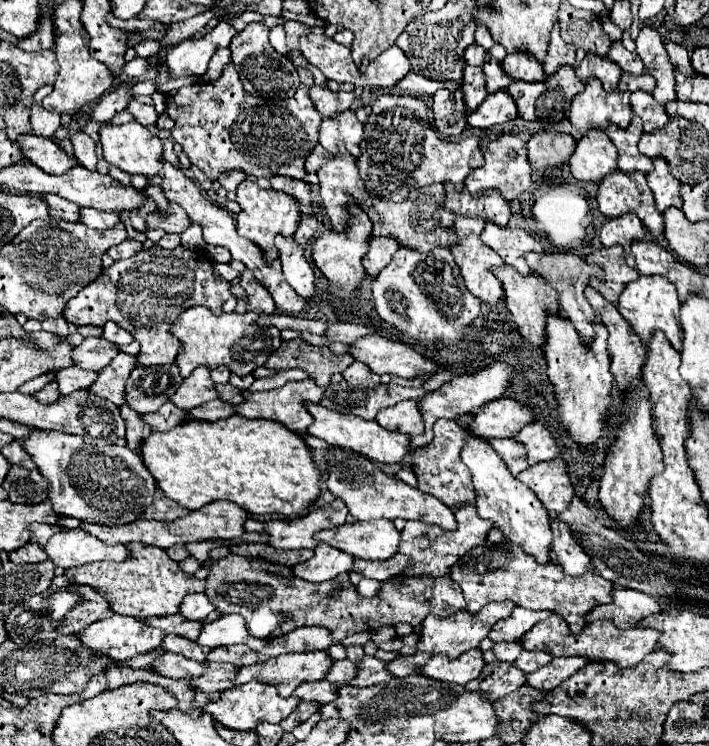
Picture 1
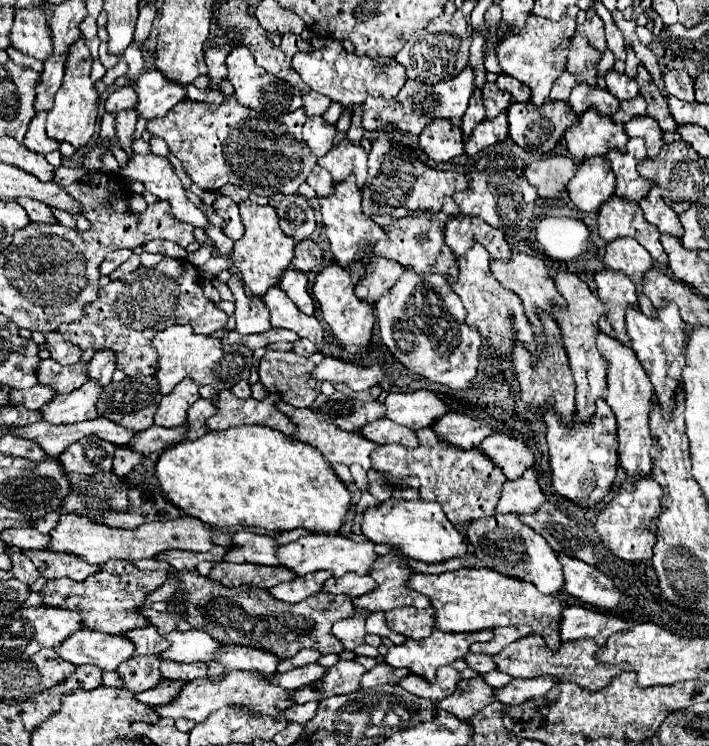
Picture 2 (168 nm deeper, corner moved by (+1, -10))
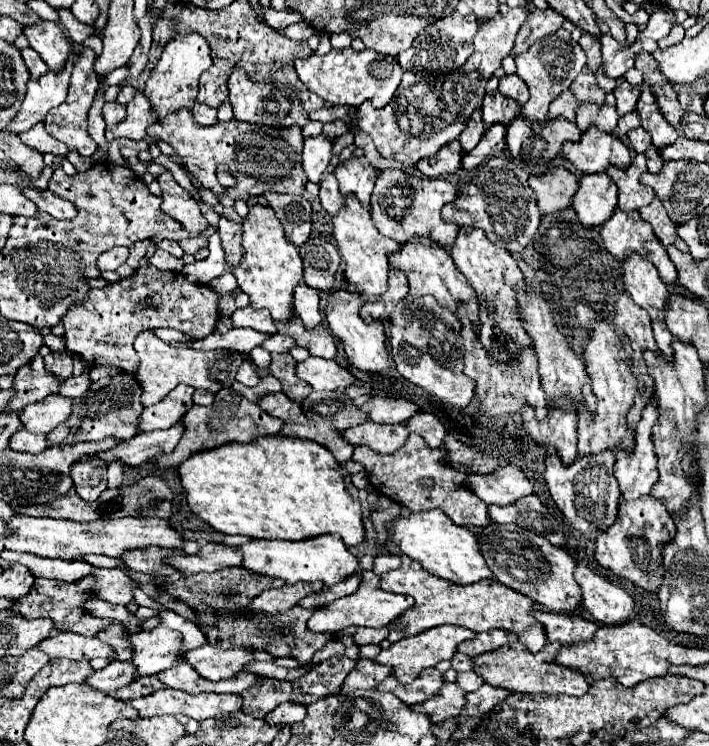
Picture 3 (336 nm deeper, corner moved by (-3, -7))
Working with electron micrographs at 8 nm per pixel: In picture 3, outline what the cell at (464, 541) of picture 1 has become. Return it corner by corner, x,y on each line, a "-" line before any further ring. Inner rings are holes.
363,571
361,577
361,585
355,593
351,593
349,597
337,599
329,605
325,605
325,609
319,609
313,613
313,617
309,619
309,629
315,633
337,633
339,629
345,629
349,625
357,625
357,627
385,627
389,621
393,621
395,617
399,617
401,613
405,613
405,609
409,609
409,605
413,605
413,597
405,597
405,595
395,595
389,593
385,589
381,589
381,577
375,571

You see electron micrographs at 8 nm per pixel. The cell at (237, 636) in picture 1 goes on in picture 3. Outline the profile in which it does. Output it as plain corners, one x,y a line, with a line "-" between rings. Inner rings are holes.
157,627
141,631
131,635
129,641
135,649
135,657
131,661
141,675
155,675
185,661
185,653
181,653
181,635
173,633
173,629

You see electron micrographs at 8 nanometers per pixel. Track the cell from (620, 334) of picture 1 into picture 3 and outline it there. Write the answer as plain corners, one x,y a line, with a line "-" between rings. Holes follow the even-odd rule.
651,395
651,399
647,401
641,421
635,427
635,449
633,451
625,451
625,449
617,449
615,457
615,477
619,481
621,487
621,497
631,501
631,499
639,499
641,495
647,495
653,487
653,483
659,479
659,469
657,469
657,457
653,451
653,427
657,425
657,397

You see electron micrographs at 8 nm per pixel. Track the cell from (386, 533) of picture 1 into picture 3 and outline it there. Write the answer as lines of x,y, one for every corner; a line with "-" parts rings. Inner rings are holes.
335,533
325,537
309,537
309,541
255,539
241,545
241,551
243,551
243,567
261,575
281,577
287,583
323,581
325,585
333,585
359,569
359,559
347,549
347,545

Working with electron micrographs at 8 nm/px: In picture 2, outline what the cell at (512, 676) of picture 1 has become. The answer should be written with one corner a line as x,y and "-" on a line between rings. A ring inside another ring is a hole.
475,676
471,680
463,680
461,684
457,684
451,696
437,702
437,708
443,708
445,712
453,714
459,720
465,720
467,716
479,712
491,702
493,702
493,688
487,686
481,680
481,676

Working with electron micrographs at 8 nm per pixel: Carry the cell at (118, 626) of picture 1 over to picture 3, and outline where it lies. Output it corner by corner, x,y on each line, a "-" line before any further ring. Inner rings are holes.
57,633
49,639
41,641
39,649
43,649
49,657
67,657
71,661
79,659
95,659
103,657
107,661
113,661
117,653
109,645
105,645
99,637
81,637
79,633

